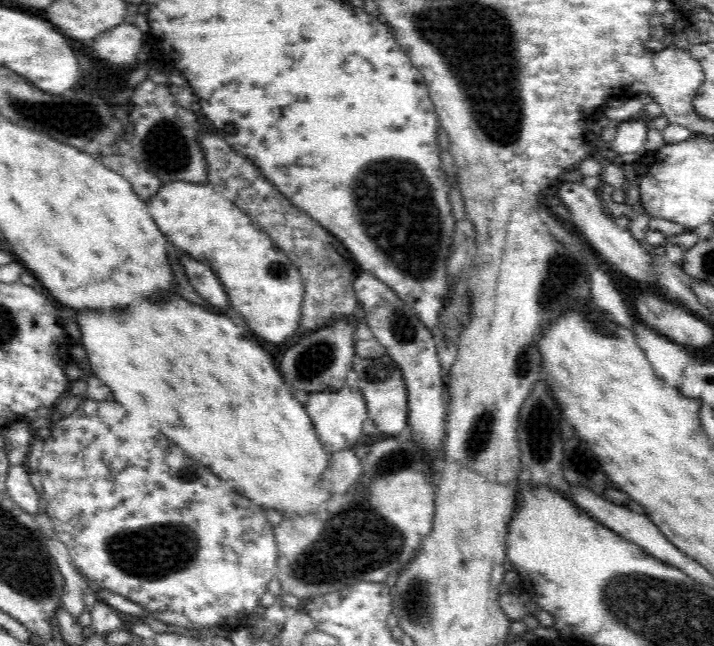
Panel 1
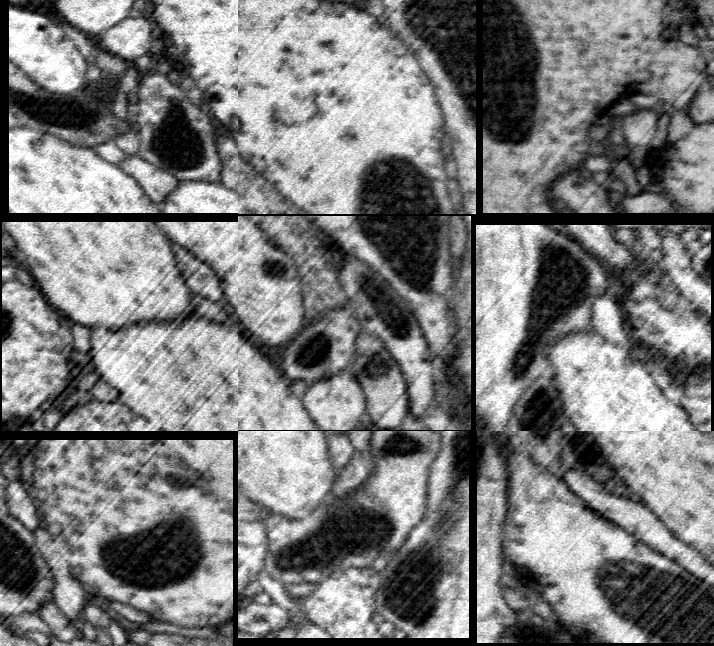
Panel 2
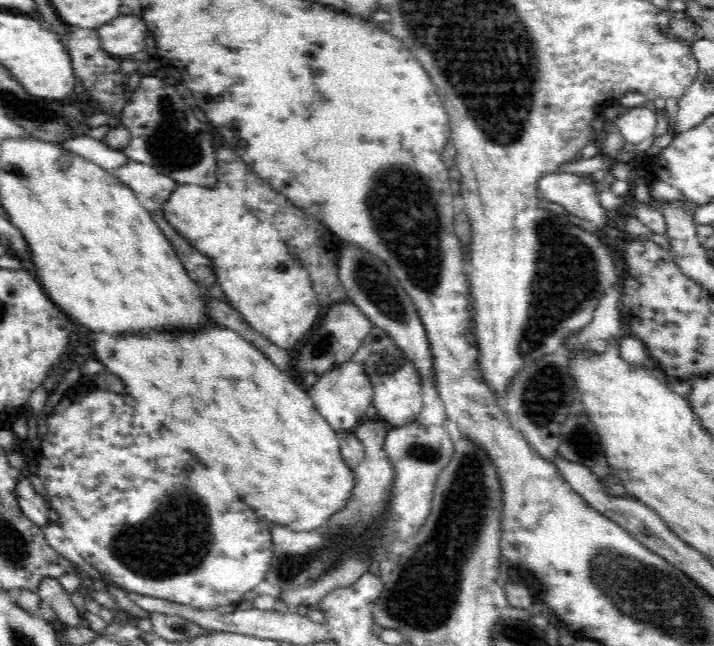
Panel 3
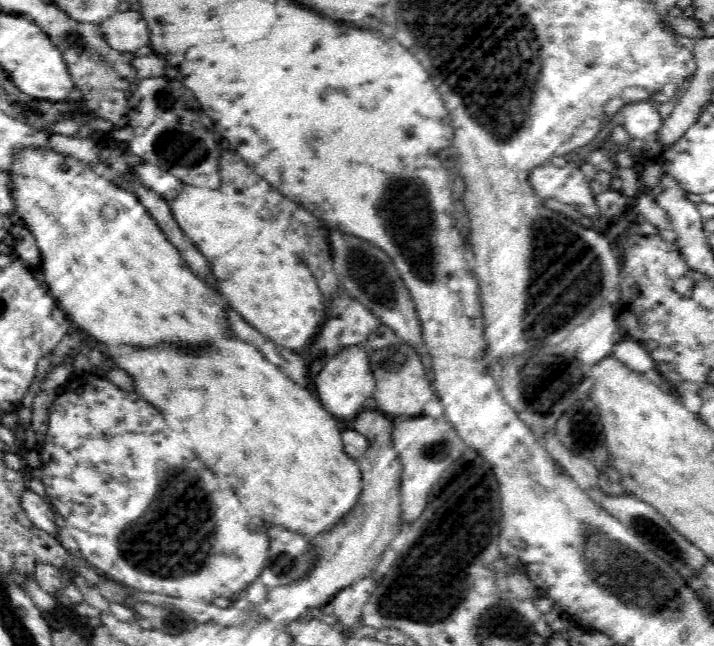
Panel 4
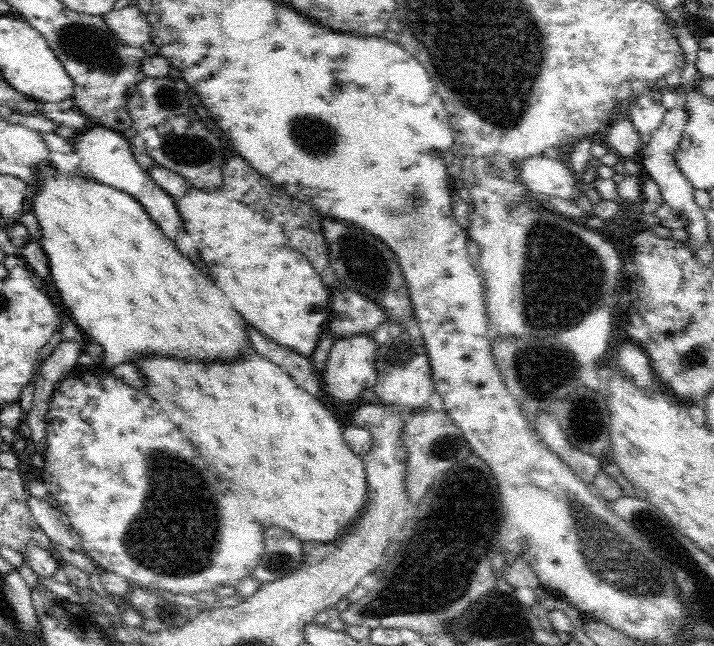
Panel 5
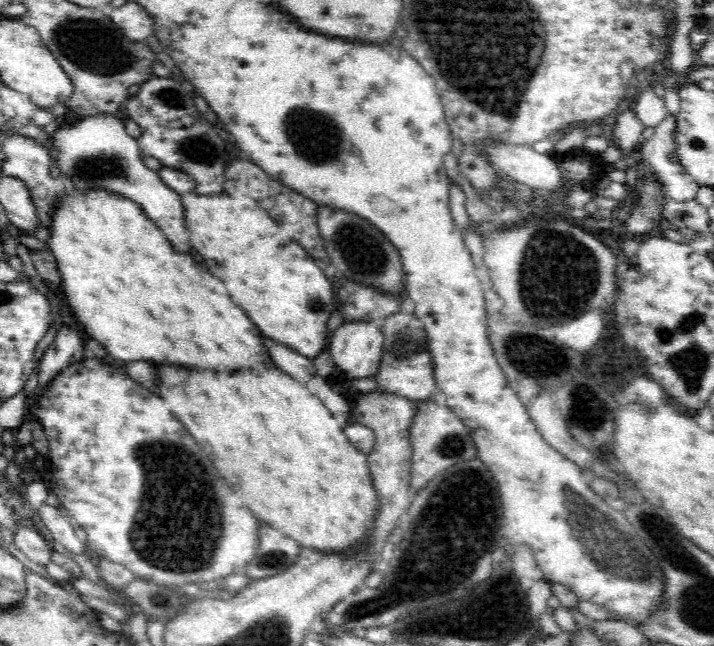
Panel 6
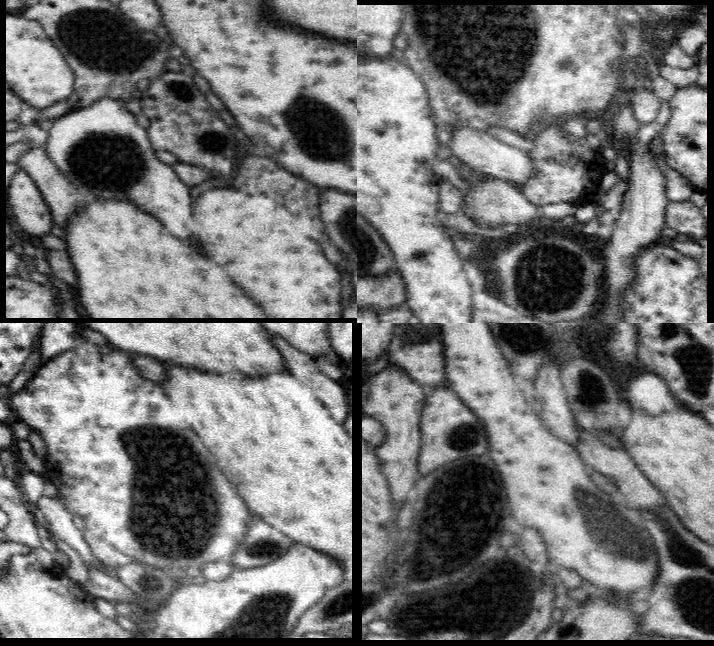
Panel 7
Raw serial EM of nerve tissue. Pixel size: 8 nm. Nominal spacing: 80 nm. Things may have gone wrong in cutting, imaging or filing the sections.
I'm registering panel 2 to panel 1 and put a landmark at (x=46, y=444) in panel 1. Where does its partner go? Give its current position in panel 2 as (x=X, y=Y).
(x=40, y=453)

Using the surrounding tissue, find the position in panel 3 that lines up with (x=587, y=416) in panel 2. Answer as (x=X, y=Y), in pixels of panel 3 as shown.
(x=591, y=406)

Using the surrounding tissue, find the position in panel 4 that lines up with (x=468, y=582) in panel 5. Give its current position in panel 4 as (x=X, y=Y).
(x=468, y=582)

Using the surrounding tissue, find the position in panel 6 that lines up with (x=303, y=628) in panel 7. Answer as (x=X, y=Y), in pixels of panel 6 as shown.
(x=308, y=636)

